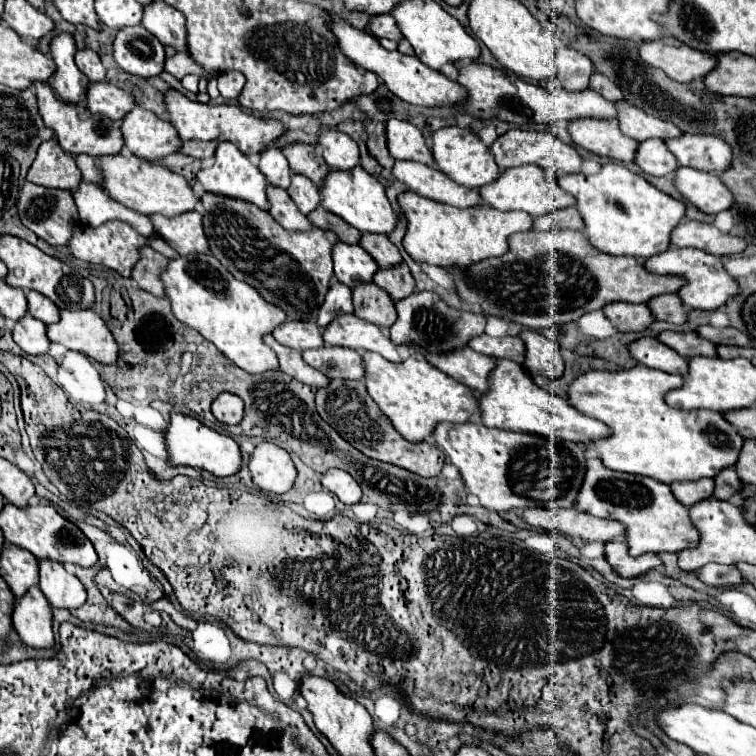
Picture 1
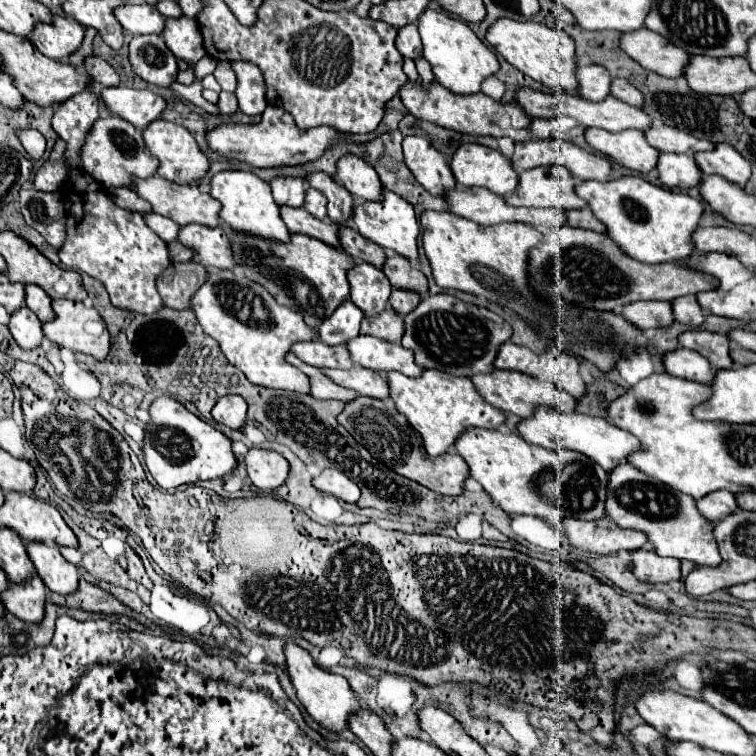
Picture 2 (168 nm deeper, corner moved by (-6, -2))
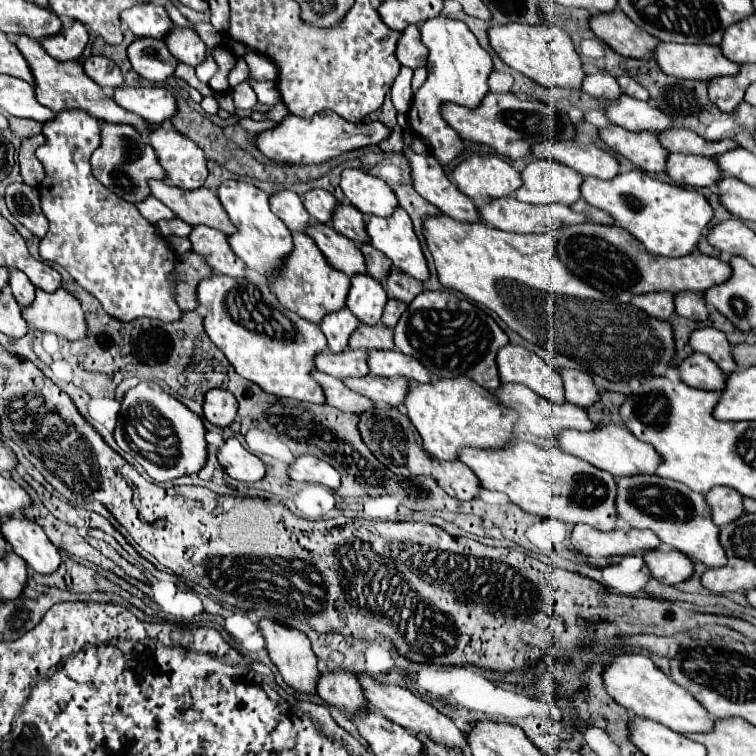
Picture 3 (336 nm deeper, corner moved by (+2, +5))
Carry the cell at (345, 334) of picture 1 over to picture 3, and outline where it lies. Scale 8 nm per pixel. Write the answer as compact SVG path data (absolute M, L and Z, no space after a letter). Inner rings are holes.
M371 350L367 364L369 364L373 376L383 376L383 378L403 376L407 380L431 382L431 374L427 372L427 368L421 362L417 362L411 356L401 354L397 350Z

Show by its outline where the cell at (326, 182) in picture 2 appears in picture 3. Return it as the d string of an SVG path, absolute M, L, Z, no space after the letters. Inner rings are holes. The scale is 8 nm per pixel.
M337 204L337 214L333 214L333 228L339 234L353 240L355 244L365 244L365 242L369 242L365 224L367 224L367 218L359 210L353 210L351 204L349 206Z

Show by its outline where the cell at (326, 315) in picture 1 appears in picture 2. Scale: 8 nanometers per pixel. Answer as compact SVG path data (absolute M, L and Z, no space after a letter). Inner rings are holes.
M345 299L335 313L319 327L319 339L327 345L343 345L345 341L359 335L363 313L353 305L353 301Z

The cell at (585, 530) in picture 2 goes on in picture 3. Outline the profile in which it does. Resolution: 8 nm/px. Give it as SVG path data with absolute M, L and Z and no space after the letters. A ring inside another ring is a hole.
M577 524L571 534L571 544L577 552L589 558L611 558L611 556L627 556L637 552L657 550L661 540L657 534L649 530L613 530L609 534L595 530L585 524Z

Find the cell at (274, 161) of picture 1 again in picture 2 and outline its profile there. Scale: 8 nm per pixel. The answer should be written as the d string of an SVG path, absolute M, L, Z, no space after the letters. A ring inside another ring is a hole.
M275 177L271 181L273 197L277 205L301 207L305 197L305 181L301 177Z

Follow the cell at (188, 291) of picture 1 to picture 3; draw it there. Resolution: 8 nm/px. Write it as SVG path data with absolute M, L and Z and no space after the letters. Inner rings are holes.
M211 276L197 288L199 304L205 308L205 332L225 354L237 374L255 382L267 394L299 402L325 404L321 384L311 376L315 356L327 350L327 340L317 324L305 322L279 304L265 280Z

